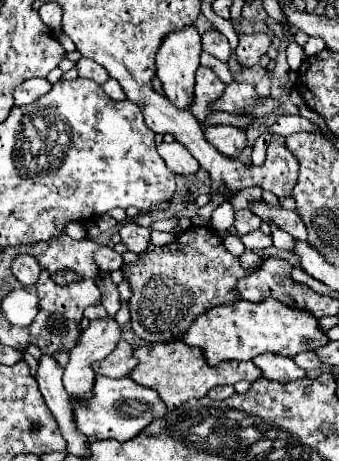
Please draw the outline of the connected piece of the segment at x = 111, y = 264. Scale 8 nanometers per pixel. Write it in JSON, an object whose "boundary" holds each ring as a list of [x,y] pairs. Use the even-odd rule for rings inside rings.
{"boundary":[[[100,247],[94,251],[94,261],[98,265],[100,271],[104,273],[110,273],[110,271],[116,271],[122,267],[122,257],[112,249],[112,247]]]}

